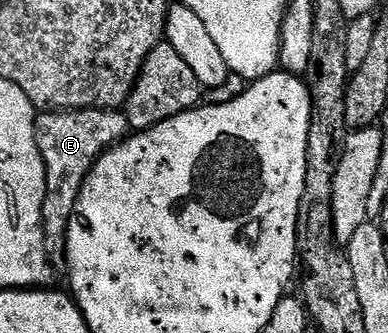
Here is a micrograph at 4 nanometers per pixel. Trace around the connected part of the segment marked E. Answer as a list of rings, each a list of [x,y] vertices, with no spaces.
[[[45,110],[36,113],[35,135],[45,164],[43,234],[52,251],[64,249],[77,196],[98,158],[132,133],[126,113],[118,110]]]

